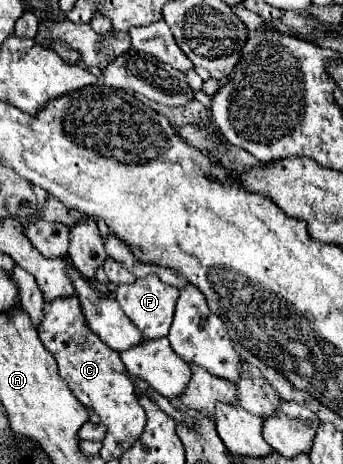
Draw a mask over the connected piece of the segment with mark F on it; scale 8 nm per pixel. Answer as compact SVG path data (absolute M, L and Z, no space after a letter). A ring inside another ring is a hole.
M157 276L139 278L137 282L133 282L129 286L117 286L115 288L115 298L119 300L121 310L143 332L143 336L147 340L151 340L151 338L163 338L163 336L169 334L169 328L171 328L171 322L173 322L173 310L175 310L177 296L179 296L179 290L173 288L173 286L163 284Z

